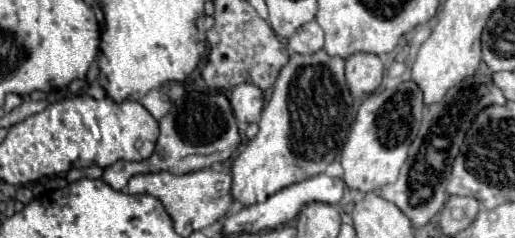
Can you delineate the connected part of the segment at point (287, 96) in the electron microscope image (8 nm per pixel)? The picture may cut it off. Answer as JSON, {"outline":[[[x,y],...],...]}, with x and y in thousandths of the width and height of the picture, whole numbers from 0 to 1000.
{"outline":[[[627,206],[608,231],[565,223],[511,458],[503,559],[452,685],[452,828],[491,861],[569,769],[627,727],[658,660],[682,508],[685,408],[670,349],[670,248],[643,239]]]}

